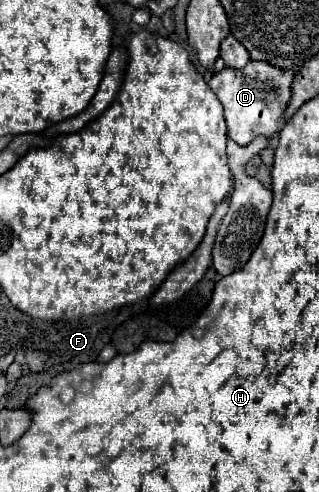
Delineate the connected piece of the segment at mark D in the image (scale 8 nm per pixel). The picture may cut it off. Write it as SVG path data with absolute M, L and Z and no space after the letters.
M250 60L244 70L224 68L224 70L212 74L208 84L224 106L228 136L236 144L246 146L256 136L272 138L278 132L278 122L280 122L284 108L292 94L292 90L290 90L292 78L294 78L294 70L278 70L278 68L270 66L268 62L254 62L254 60Z

